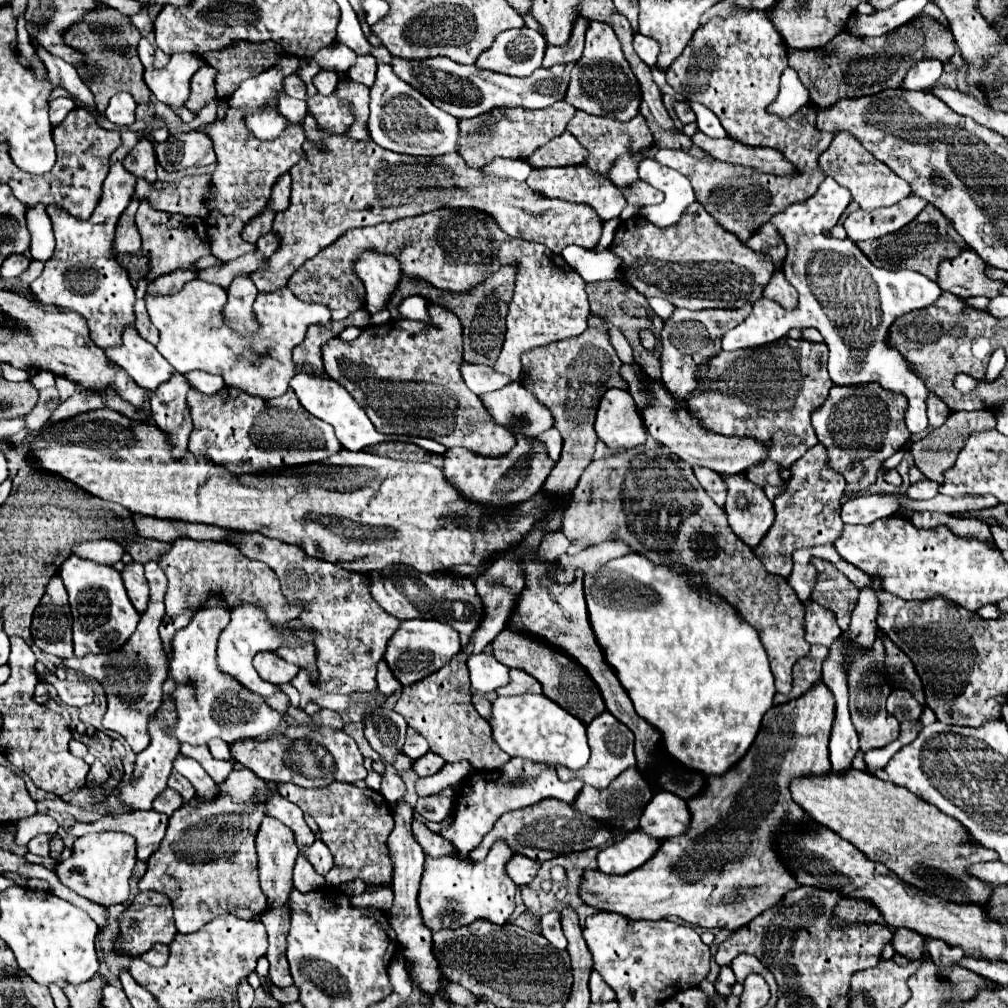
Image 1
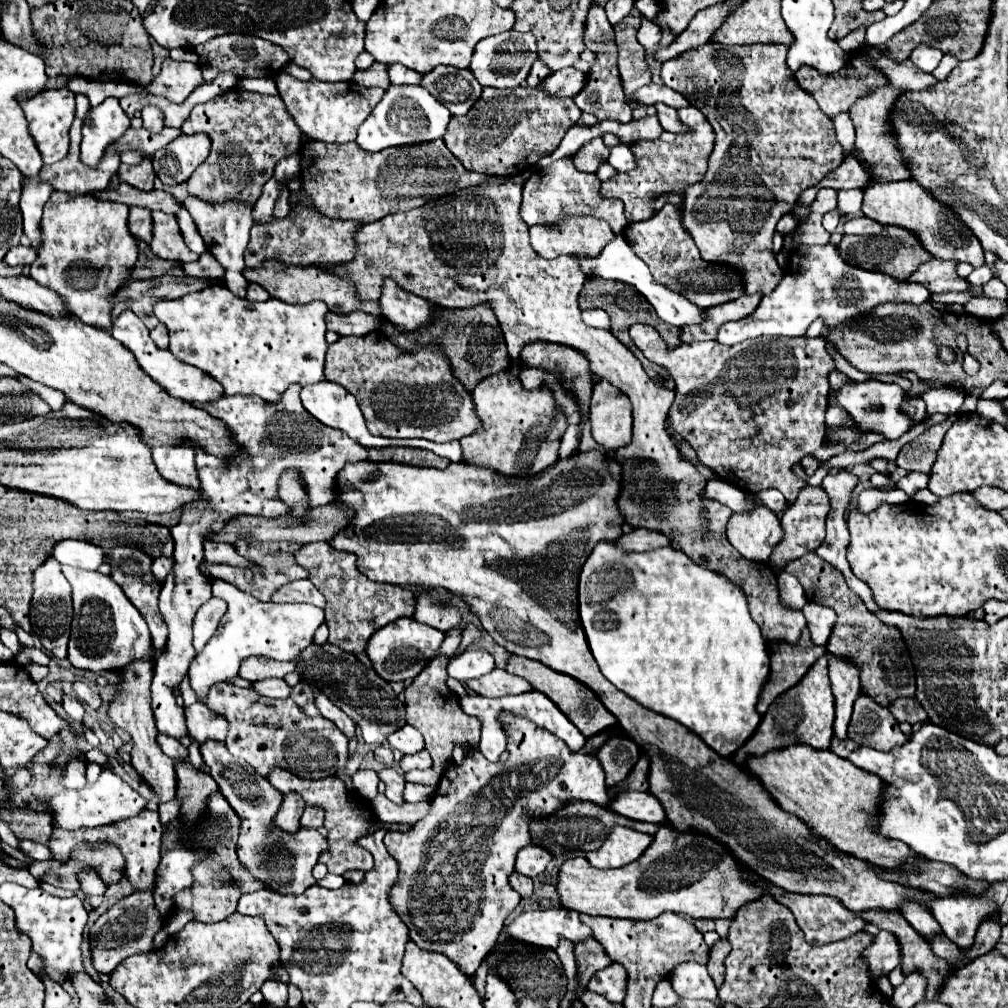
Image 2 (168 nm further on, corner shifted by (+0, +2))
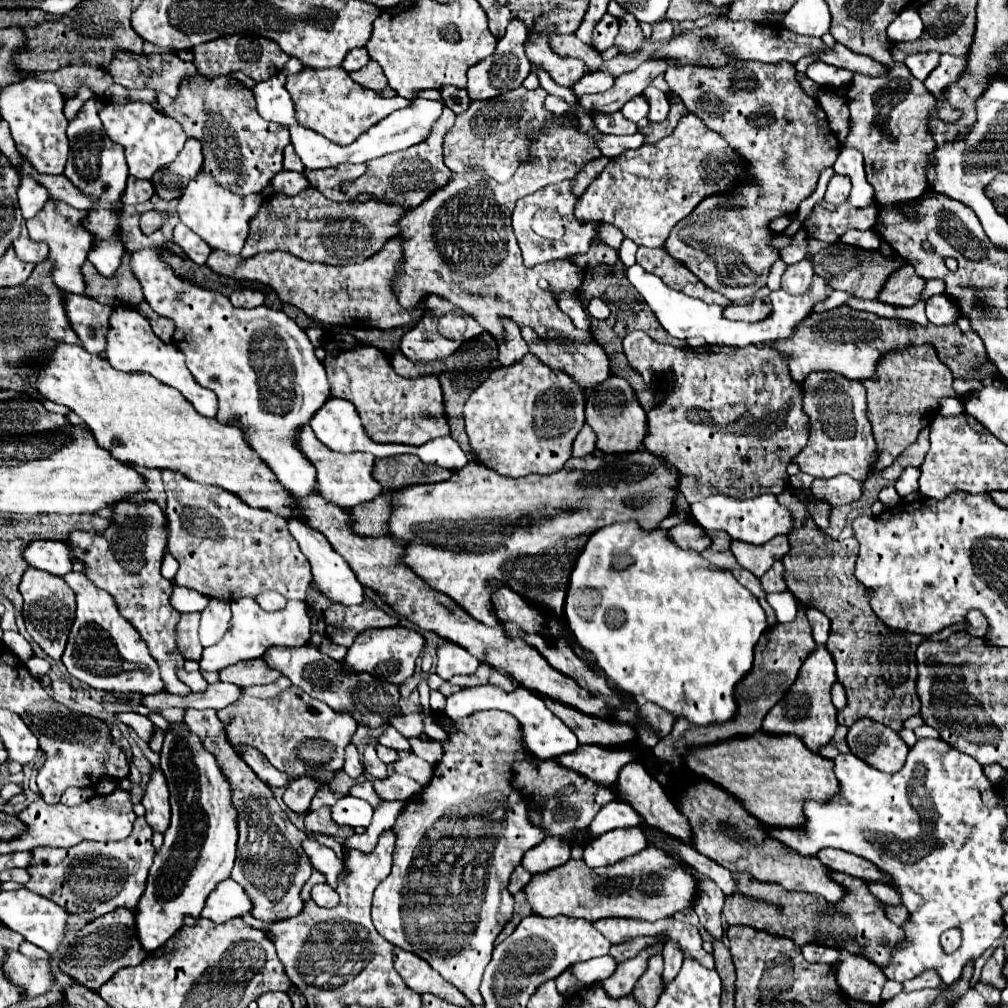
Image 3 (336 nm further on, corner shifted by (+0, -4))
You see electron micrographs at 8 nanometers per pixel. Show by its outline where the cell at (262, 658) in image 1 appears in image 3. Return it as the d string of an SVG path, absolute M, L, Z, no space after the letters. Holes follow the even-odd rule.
M262 658L250 660L250 662L238 662L226 670L222 670L220 680L230 682L237 686L262 685L262 682L276 682L282 674L274 668L270 668Z

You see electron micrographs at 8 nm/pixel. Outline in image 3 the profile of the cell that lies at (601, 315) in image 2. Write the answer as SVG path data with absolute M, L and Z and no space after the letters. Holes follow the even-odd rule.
M594 298L594 300L590 300L590 304L588 304L588 312L590 312L590 316L592 318L598 318L598 320L606 320L608 318L608 306L602 302L602 300L598 300L598 298Z

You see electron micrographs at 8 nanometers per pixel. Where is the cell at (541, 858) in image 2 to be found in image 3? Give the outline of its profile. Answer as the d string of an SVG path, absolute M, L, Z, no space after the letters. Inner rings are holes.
M550 836L550 838L546 838L546 842L540 842L538 846L530 848L524 854L522 866L532 876L536 876L536 874L552 870L556 866L562 866L566 860L570 860L570 846L566 846L566 842L562 842L562 838Z

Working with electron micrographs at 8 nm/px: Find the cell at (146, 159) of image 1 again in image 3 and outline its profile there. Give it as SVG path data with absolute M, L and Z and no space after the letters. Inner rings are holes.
M128 178L128 184L122 192L122 202L124 204L138 204L150 200L154 194L154 186L150 180L138 180L138 178Z

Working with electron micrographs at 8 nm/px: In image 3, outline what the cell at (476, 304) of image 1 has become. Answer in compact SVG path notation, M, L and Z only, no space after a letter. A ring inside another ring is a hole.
M484 332L468 342L464 342L452 356L448 356L446 360L442 362L410 362L408 358L404 358L404 354L400 350L396 350L392 356L390 356L390 362L394 366L394 370L406 378L416 378L420 374L426 374L426 372L434 372L438 374L440 378L440 384L442 384L442 392L446 396L446 416L450 418L450 428L452 428L452 438L462 446L462 450L468 454L470 460L474 460L474 454L470 450L470 444L468 444L468 438L466 438L466 430L464 430L464 416L462 416L462 408L466 404L466 400L470 398L470 394L480 386L482 380L486 380L490 376L490 372L494 372L498 366L502 366L498 362L498 342L494 340L492 334Z

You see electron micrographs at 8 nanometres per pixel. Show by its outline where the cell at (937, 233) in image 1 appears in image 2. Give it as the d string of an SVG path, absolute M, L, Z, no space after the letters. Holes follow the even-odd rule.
M884 226L884 230L876 236L848 236L844 234L838 252L842 260L848 260L848 264L862 268L862 270L872 270L872 272L882 272L888 276L894 276L898 280L906 280L920 264L928 262L932 256L920 246L918 238L912 232L906 232L904 228L898 226Z

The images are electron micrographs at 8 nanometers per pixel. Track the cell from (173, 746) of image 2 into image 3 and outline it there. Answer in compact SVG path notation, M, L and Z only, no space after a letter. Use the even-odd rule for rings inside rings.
M126 712L126 714L116 714L116 718L120 722L124 722L126 726L132 726L132 730L144 740L144 742L150 742L152 736L154 736L154 724L148 716L140 716L136 712Z

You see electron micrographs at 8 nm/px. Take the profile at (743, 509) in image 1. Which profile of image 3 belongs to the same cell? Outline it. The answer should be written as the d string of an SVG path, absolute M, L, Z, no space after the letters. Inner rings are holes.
M776 536L766 544L748 544L748 542L738 542L732 540L732 554L736 556L738 564L758 578L774 564L774 560L780 560L786 552L790 550L788 536Z

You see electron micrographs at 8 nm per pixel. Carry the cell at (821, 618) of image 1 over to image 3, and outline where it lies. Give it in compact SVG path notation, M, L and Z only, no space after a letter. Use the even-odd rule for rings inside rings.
M814 608L806 610L806 618L812 626L812 636L816 644L826 644L826 638L830 634L830 620L820 610L814 610Z

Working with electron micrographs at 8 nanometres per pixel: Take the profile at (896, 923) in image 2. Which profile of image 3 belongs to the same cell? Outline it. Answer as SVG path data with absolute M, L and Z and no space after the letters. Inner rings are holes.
M834 872L834 878L838 878L838 882L842 882L846 886L846 890L850 890L850 894L846 894L848 898L844 898L842 902L830 904L822 898L816 898L816 894L798 894L798 892L788 892L778 884L766 884L766 882L756 882L754 878L750 878L750 874L734 874L734 878L738 878L738 894L726 896L726 904L724 904L724 918L728 924L746 924L746 926L754 926L772 934L786 934L786 938L792 938L798 946L806 944L806 942L818 942L818 944L826 944L826 946L834 946L834 948L846 948L854 954L866 956L868 960L876 962L878 966L890 966L892 962L892 952L896 942L904 936L902 928L898 928L884 912L880 900L868 890L868 884L862 882L860 878L850 878L842 872ZM768 904L778 904L782 906L780 914L776 908L770 908Z

